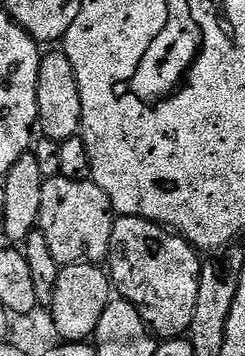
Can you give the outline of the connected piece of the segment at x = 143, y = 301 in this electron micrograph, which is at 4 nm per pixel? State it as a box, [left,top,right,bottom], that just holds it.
[106,216,201,339]

